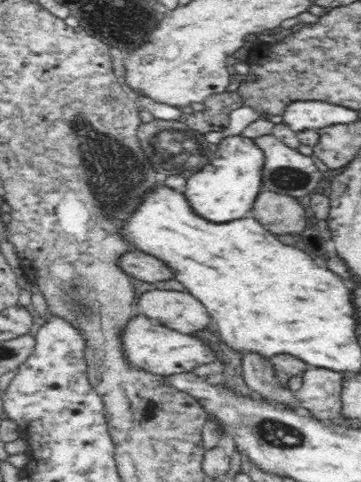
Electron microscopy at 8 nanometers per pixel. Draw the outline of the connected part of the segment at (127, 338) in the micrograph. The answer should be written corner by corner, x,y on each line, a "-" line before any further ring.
145,315
130,317
125,323
124,331
121,332
121,342
124,346
126,361
134,369
163,377
189,372
198,365
216,360
214,352
200,338
170,329
158,320
150,319

